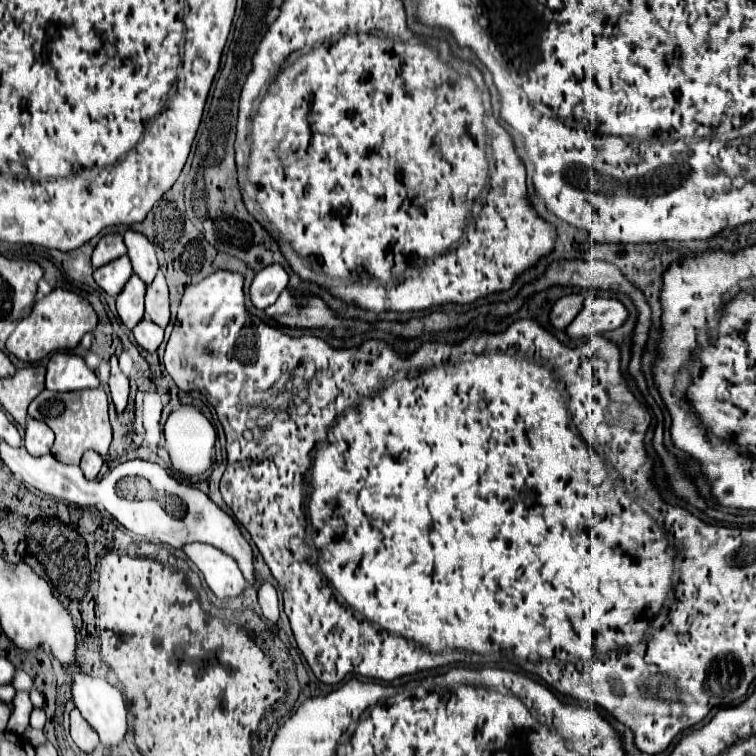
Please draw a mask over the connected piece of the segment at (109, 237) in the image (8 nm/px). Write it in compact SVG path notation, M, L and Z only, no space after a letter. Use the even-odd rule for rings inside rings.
M106 234L98 246L94 248L94 254L92 254L92 266L94 270L124 256L126 254L126 246L122 242L122 236L120 234Z

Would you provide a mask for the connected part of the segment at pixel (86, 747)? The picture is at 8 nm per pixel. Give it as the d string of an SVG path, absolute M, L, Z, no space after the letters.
M76 708L70 712L70 734L82 752L90 754L98 746L98 734L88 726L88 722L84 722L82 714Z

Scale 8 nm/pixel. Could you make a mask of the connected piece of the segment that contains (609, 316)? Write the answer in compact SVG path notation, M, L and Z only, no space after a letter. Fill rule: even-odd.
M588 296L578 318L566 328L566 334L572 340L596 336L602 332L616 330L618 326L624 324L626 318L628 312L618 300L604 296Z

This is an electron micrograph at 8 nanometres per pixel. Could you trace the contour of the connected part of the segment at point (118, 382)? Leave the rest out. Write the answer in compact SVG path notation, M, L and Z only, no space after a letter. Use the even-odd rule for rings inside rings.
M116 356L110 358L110 366L112 366L112 374L110 374L110 394L112 394L112 402L116 406L116 412L120 414L120 412L124 412L126 402L128 402L128 378L120 370Z

